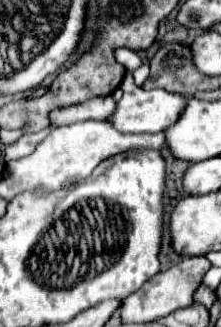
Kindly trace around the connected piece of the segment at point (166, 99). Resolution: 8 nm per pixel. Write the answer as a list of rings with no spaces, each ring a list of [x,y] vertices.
[[[130,72],[124,76],[120,88],[126,88],[124,96],[116,104],[114,114],[106,118],[106,122],[110,122],[118,132],[136,132],[136,134],[162,132],[164,128],[168,128],[168,124],[174,124],[178,120],[180,112],[186,108],[184,96],[176,96],[176,94],[164,92],[164,90],[142,90],[142,88],[138,88],[134,84],[134,78]]]

